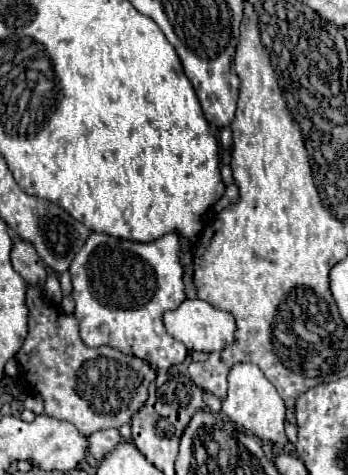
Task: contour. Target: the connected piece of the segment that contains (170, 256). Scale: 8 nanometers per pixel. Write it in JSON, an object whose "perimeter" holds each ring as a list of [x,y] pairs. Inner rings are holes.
{"perimeter":[[[93,232],[69,266],[81,340],[91,348],[111,346],[137,356],[153,368],[169,370],[181,364],[187,358],[187,348],[163,324],[165,310],[177,310],[187,298],[179,248],[177,232],[147,244]]]}

